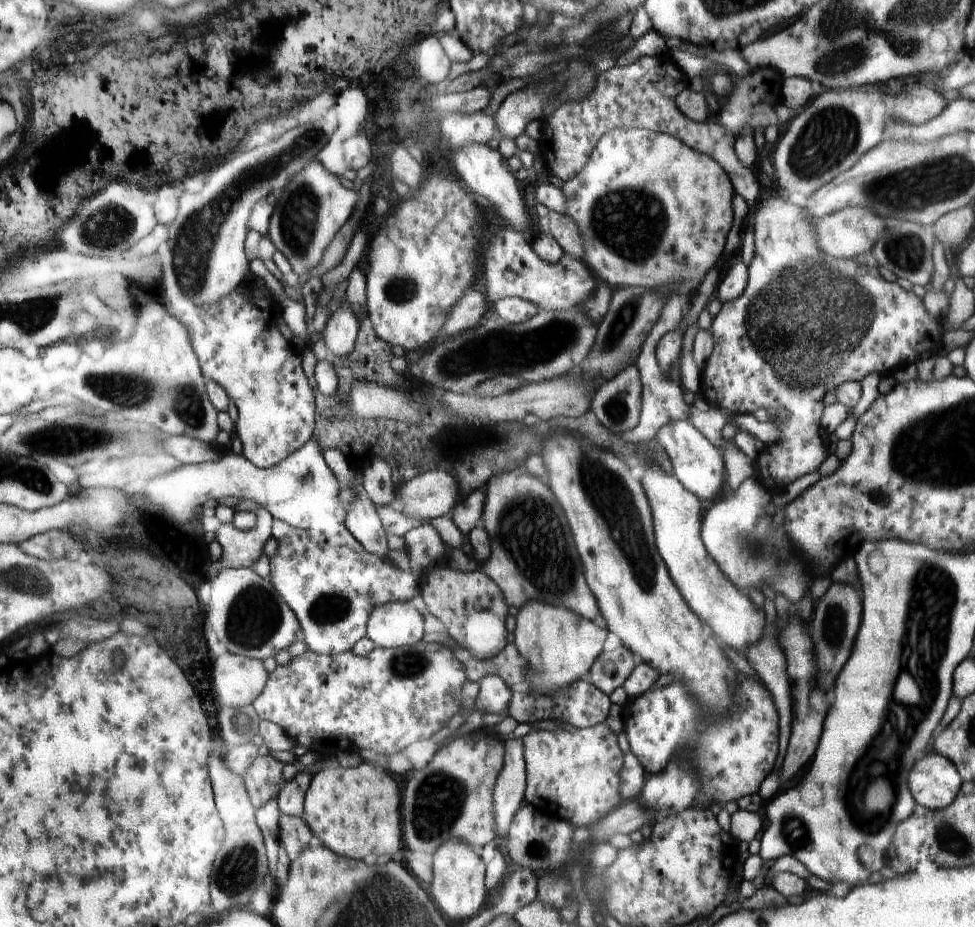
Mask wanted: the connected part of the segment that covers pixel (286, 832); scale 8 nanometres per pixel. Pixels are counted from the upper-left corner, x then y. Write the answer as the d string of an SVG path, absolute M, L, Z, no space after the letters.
M280 816L280 840L282 846L286 849L286 852L290 858L297 857L302 854L308 846L312 846L315 838L313 831L302 818L298 816L290 818L290 816Z

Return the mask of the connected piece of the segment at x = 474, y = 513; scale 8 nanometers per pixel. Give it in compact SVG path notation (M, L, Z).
M474 489L453 508L452 520L463 535L467 535L478 524L484 512L486 496L481 489Z

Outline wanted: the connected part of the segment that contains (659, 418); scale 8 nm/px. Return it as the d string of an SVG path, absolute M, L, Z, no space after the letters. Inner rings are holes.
M643 128L609 130L598 141L590 158L576 177L558 183L568 198L566 213L578 228L584 246L584 261L602 280L616 288L643 286L654 290L666 290L668 300L664 302L661 317L650 330L644 348L635 360L642 382L642 402L638 426L630 429L626 438L630 442L652 440L664 424L674 420L687 420L690 405L682 397L684 389L679 381L665 376L658 366L655 350L658 341L666 333L678 330L684 320L684 306L688 302L686 294L698 288L700 280L716 264L722 254L726 236L732 228L734 210L732 196L734 188L726 172L714 162L711 155L694 150L679 138L666 133L656 133ZM708 228L708 238L702 238Z

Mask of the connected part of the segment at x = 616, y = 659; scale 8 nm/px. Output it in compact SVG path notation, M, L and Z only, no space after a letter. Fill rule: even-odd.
M610 636L604 644L604 652L589 669L587 678L604 694L610 695L623 686L636 668L635 654L626 647L621 638Z

